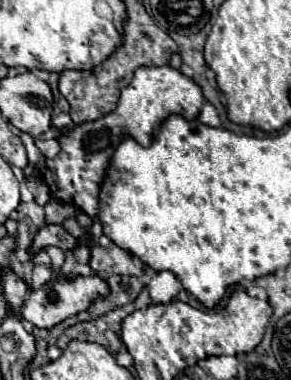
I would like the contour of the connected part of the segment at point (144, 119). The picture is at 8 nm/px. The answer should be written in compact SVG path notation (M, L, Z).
M142 66L134 72L132 82L122 90L116 110L94 122L84 122L60 136L60 152L54 160L46 160L44 182L50 188L52 198L72 204L86 212L90 218L98 214L98 188L114 148L122 140L122 134L132 136L138 144L150 144L154 132L160 128L162 120L170 114L186 116L186 120L196 120L204 106L204 96L200 86L184 76L172 66Z

